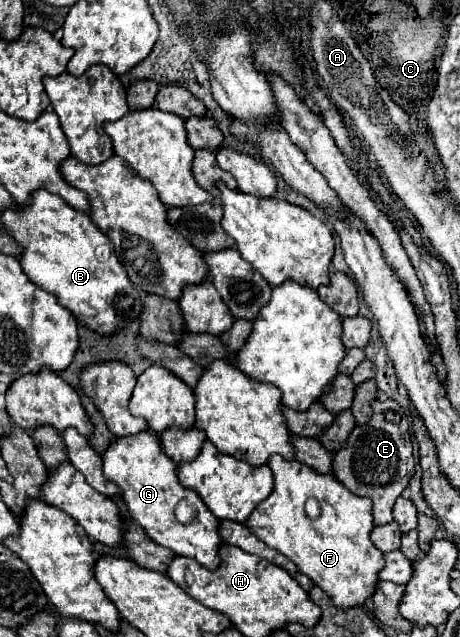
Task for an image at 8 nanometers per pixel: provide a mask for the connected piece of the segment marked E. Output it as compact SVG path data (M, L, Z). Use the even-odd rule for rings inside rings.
M374 400L374 414L366 426L356 426L348 438L348 446L334 454L334 476L354 494L368 496L374 502L374 524L390 524L394 520L392 508L396 498L404 492L408 482L414 476L414 458L412 458L412 438L408 416L394 400ZM392 410L400 416L400 422L394 424L386 420L386 412Z

